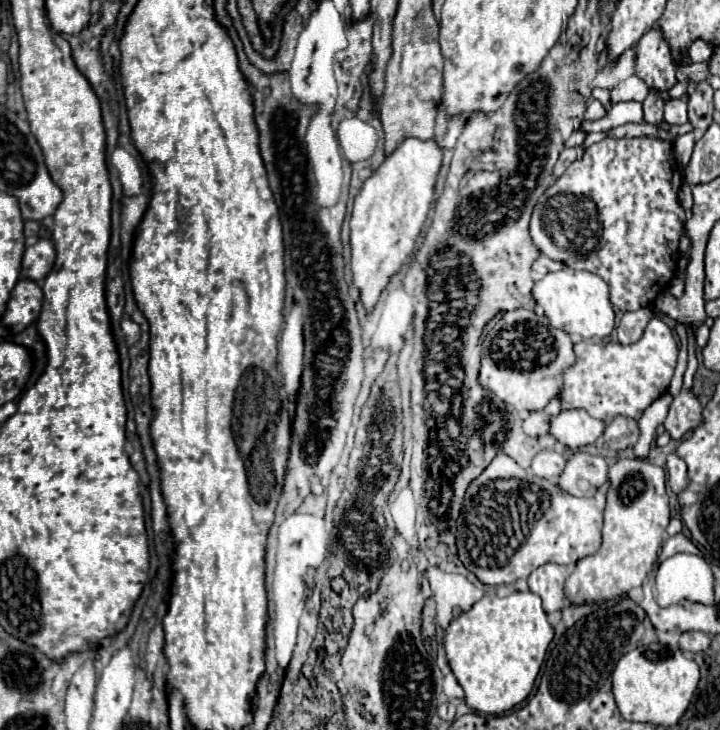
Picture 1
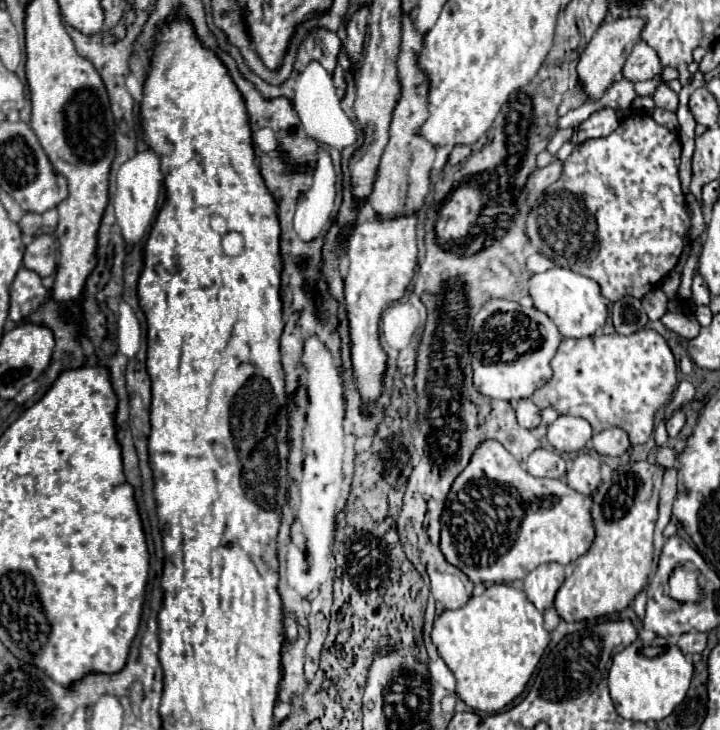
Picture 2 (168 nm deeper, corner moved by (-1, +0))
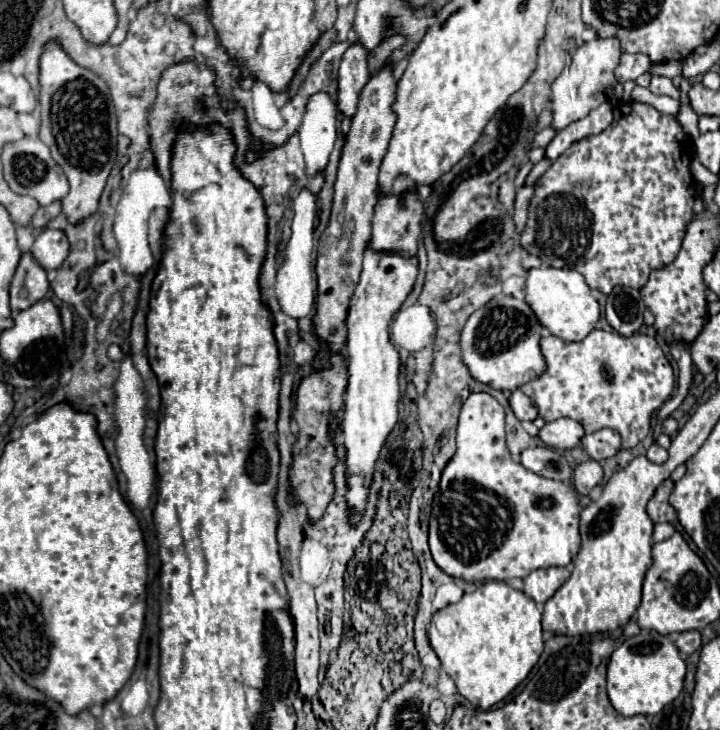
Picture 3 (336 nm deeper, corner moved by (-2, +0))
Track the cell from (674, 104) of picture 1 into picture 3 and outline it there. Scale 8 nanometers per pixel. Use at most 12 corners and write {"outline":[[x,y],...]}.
{"outline":[[652,76],[650,92],[678,98],[670,78]]}

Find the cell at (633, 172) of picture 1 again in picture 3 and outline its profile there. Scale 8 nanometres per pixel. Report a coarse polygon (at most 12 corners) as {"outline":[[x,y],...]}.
{"outline":[[618,104],[542,174],[522,248],[642,290],[692,218],[676,116]]}

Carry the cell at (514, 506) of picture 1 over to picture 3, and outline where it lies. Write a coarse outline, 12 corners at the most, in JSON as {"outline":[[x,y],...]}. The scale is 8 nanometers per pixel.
{"outline":[[504,408],[460,410],[430,516],[464,582],[524,578],[580,550],[580,502],[514,462]]}

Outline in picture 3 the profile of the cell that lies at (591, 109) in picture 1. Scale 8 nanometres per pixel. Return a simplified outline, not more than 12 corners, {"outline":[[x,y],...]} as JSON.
{"outline":[[552,126],[536,134],[532,146],[548,146],[556,130]]}

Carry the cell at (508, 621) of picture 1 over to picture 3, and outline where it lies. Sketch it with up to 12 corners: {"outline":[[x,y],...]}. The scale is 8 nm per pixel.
{"outline":[[506,582],[438,610],[430,644],[476,708],[538,662],[542,612]]}

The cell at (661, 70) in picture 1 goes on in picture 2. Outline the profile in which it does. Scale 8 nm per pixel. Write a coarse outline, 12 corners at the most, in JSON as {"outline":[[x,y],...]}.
{"outline":[[637,42],[623,66],[631,82],[661,72],[657,52]]}

